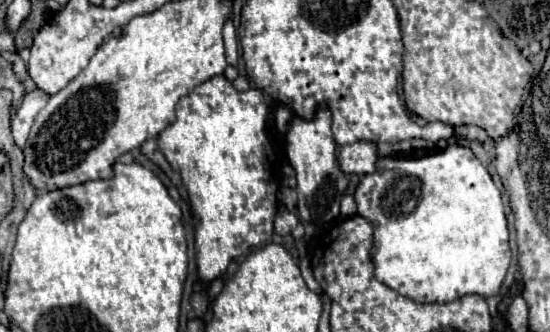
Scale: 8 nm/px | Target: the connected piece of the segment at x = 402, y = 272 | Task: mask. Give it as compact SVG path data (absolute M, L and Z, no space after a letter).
M458 144L449 145L446 150L438 152L438 154L430 154L418 160L394 160L394 158L382 158L378 160L378 170L374 174L368 174L362 178L362 182L356 188L356 204L358 204L358 214L364 216L366 220L370 220L372 228L374 228L374 250L372 250L372 258L374 258L374 276L384 282L386 286L390 286L392 290L396 290L398 294L412 298L414 302L452 302L456 298L468 296L468 294L478 294L478 296L496 296L502 280L506 276L506 270L510 266L512 254L510 254L510 246L508 246L508 226L507 219L504 216L504 204L502 204L502 196L500 190L496 188L496 184L492 182L488 170L478 162L478 158L472 154L470 148L458 146Z

